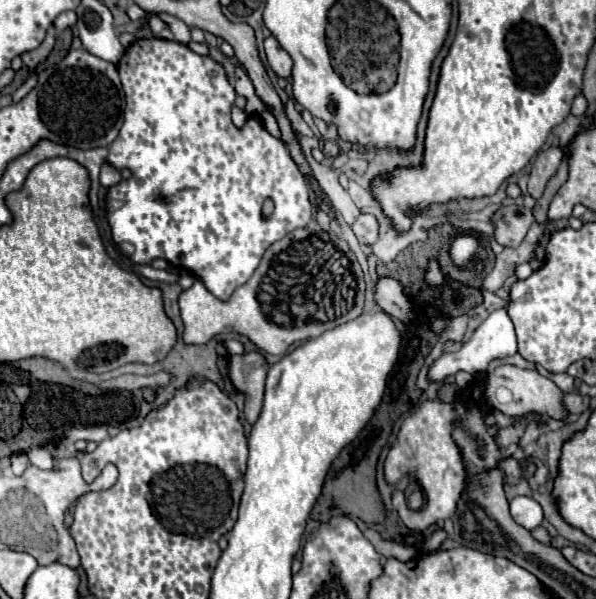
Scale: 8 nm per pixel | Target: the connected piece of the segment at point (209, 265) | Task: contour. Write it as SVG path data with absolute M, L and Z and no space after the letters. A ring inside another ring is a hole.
M143 38L143 40L135 40L127 48L127 52L123 54L123 58L117 64L117 70L119 70L123 92L125 92L125 120L123 120L123 126L121 126L117 140L111 144L111 164L113 166L127 166L131 170L131 176L127 180L121 180L117 186L109 188L107 196L105 196L107 220L111 226L113 242L135 264L151 264L155 258L165 258L171 264L177 264L177 266L191 270L205 284L205 288L211 294L215 294L215 298L227 300L239 286L243 286L251 278L251 274L259 266L263 252L273 242L277 242L279 238L283 238L287 232L291 232L295 228L309 226L309 222L313 218L313 206L309 200L309 184L303 178L303 174L299 172L293 158L289 156L283 140L271 136L259 116L249 116L243 128L237 128L231 122L231 104L235 100L235 90L227 78L225 68L217 60L213 60L211 56L195 54L191 48L187 48L185 44L179 44L179 42L159 40L159 38ZM265 198L271 198L275 202L275 212L269 218L265 218L261 214L261 204Z

